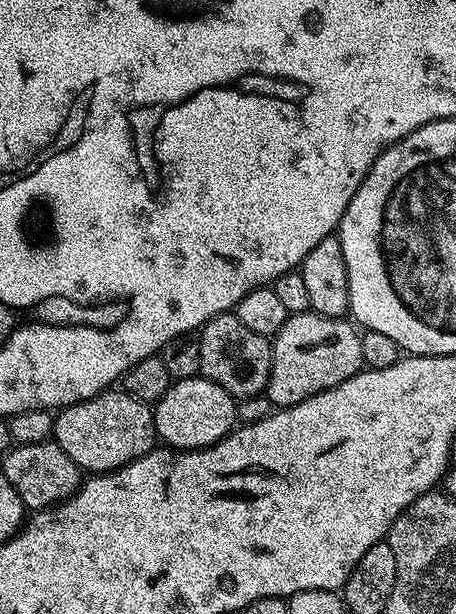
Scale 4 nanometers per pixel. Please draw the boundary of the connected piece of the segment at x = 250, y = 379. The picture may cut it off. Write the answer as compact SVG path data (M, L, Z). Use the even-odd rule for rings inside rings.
M235 312L220 313L208 320L199 330L198 340L202 351L199 376L205 377L207 381L218 383L218 387L222 387L233 399L253 397L267 390L272 366L272 341L258 335L258 331L250 331L250 327L245 327L242 319L238 319Z

